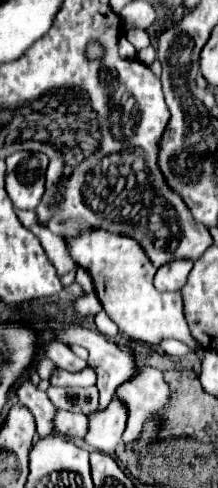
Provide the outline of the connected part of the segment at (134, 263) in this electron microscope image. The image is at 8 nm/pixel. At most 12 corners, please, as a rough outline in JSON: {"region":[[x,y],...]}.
{"region":[[83,230],[67,244],[131,340],[199,348],[179,294],[155,290],[139,242]]}

